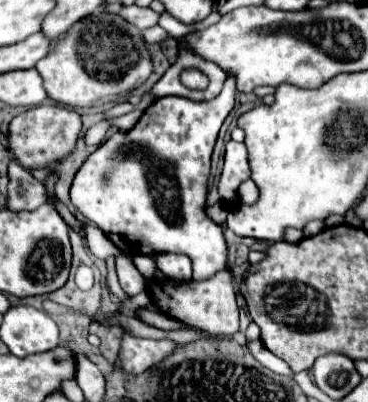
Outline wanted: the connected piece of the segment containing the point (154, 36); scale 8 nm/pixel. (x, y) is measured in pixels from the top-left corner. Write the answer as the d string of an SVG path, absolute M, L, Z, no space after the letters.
M155 25L155 27L151 27L151 29L145 29L145 31L143 31L143 37L147 39L147 43L159 43L159 41L163 41L163 39L167 37L167 31L161 29L159 25Z

